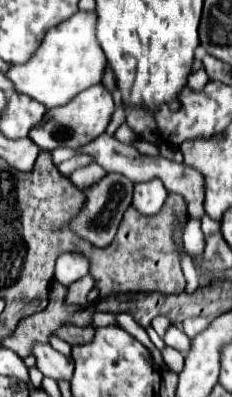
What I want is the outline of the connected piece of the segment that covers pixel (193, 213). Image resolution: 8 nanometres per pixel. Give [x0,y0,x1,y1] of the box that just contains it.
[51,132,205,220]

